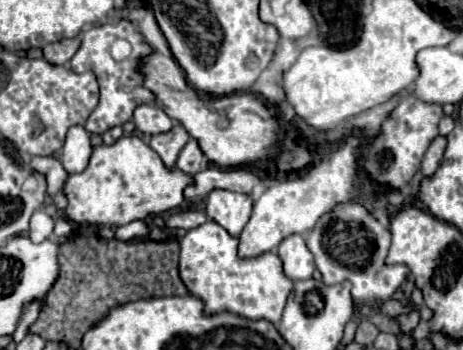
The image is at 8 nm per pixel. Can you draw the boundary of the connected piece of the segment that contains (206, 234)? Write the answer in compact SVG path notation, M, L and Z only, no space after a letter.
M207 221L181 239L181 261L179 273L189 293L203 299L205 313L231 311L247 319L269 319L279 323L287 297L293 291L293 279L283 275L283 261L277 253L263 253L253 259L237 255L239 239L231 237L219 223Z

